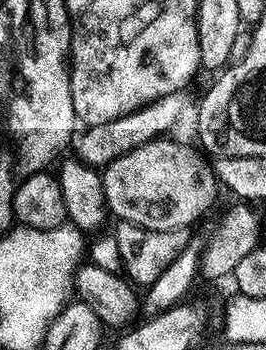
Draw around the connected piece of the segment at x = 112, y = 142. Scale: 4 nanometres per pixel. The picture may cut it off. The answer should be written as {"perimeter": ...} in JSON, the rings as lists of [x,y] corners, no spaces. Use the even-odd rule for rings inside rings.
{"perimeter":[[[186,92],[165,95],[161,99],[149,103],[144,109],[137,109],[124,117],[113,119],[109,123],[86,126],[77,137],[77,143],[79,141],[78,158],[90,166],[105,167],[109,163],[113,163],[123,153],[128,153],[129,150],[136,149],[137,146],[170,134],[177,119],[181,119],[181,111],[185,111],[185,107],[189,103],[187,96]]]}

